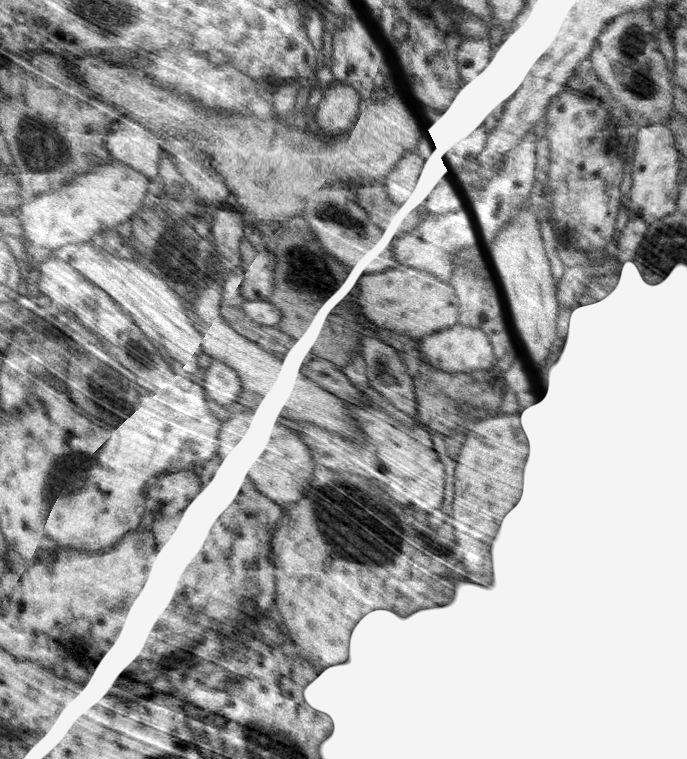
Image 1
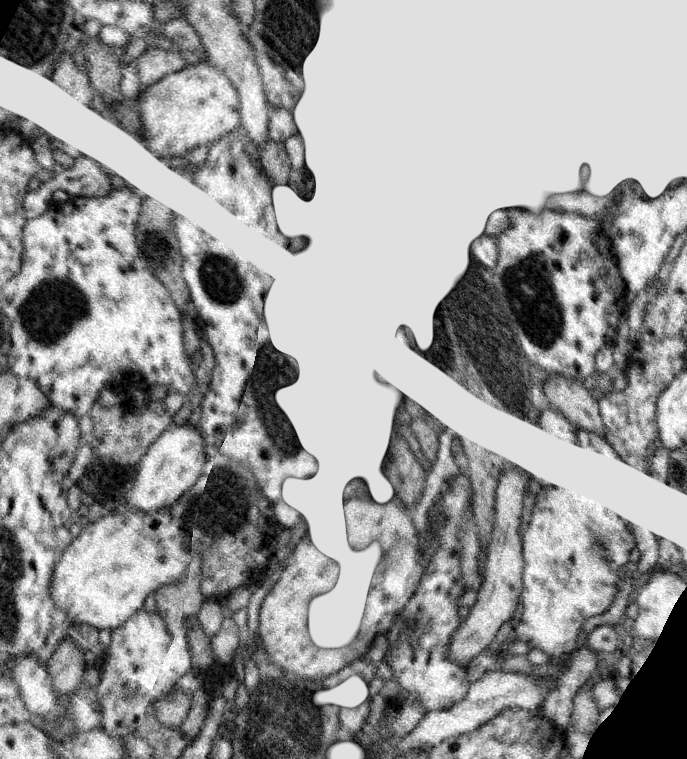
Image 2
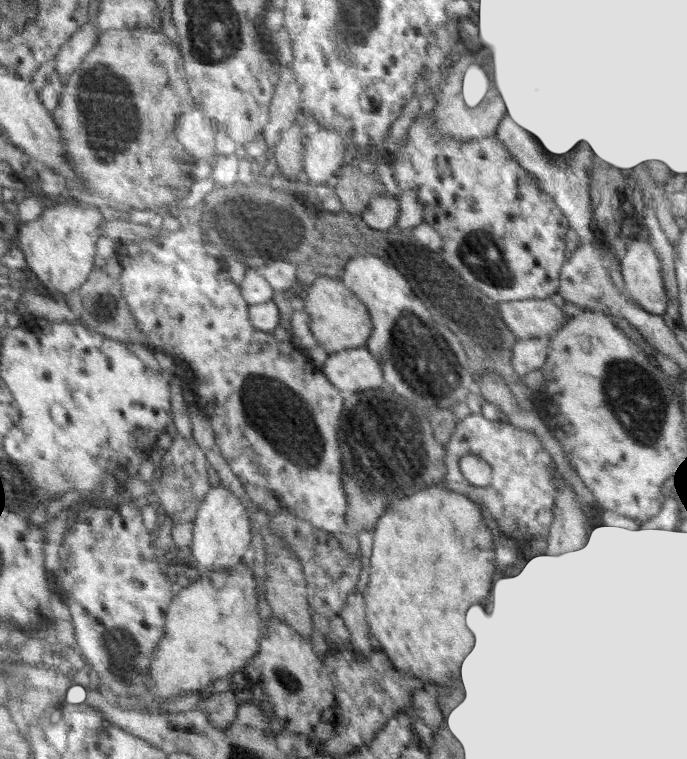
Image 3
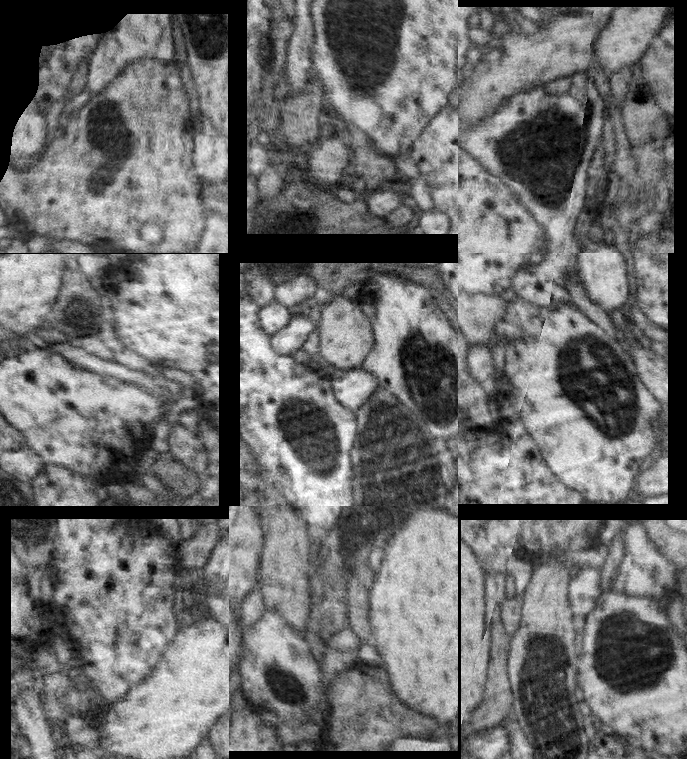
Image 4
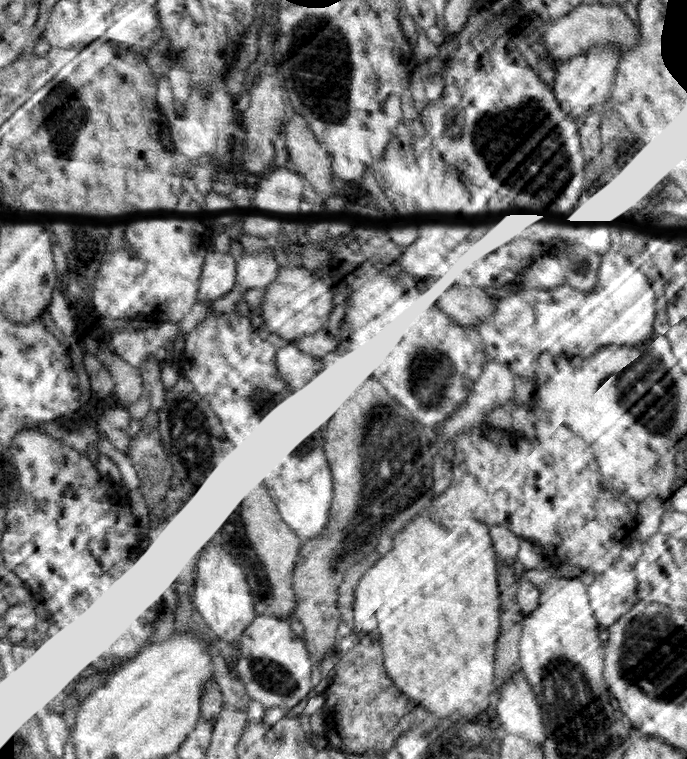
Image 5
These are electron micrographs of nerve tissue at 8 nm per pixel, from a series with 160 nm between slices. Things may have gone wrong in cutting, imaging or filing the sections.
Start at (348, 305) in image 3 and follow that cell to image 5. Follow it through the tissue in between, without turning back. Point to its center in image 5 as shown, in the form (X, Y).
(297, 305)

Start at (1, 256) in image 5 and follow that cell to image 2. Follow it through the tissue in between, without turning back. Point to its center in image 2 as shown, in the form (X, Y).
(194, 106)

